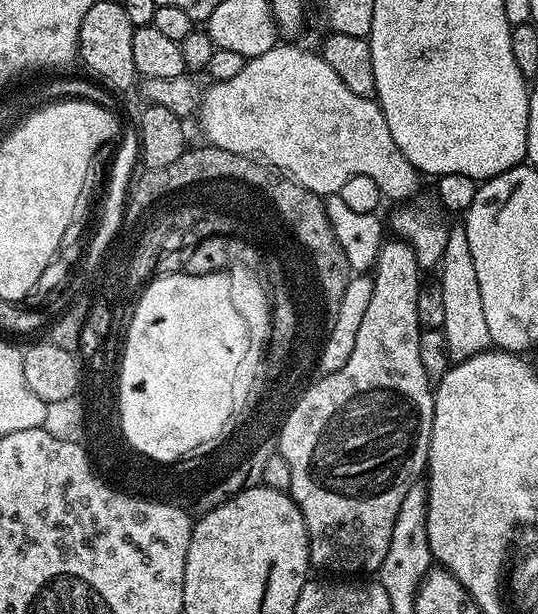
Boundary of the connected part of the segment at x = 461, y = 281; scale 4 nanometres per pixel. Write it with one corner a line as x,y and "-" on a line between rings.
466,226
451,227
447,232
443,262
437,268
437,280
444,302
444,323
441,328
452,360
466,361
482,355
492,346
489,325
485,325
485,308
481,305
481,289
477,289
477,269
473,269
473,253
469,253

